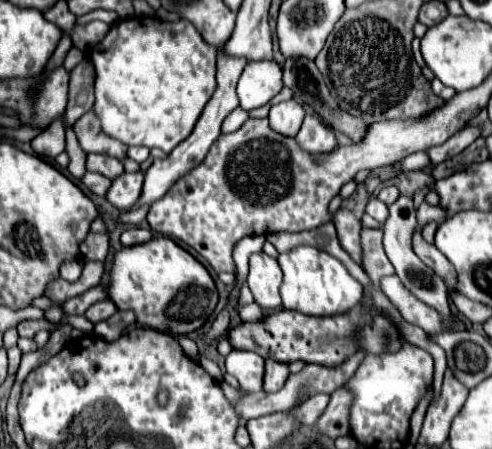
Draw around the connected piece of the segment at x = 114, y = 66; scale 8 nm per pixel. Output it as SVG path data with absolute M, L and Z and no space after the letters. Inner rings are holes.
M153 16L125 18L91 48L95 66L95 114L105 134L127 146L161 148L169 154L195 128L215 92L217 50L207 46L191 22L163 22Z

